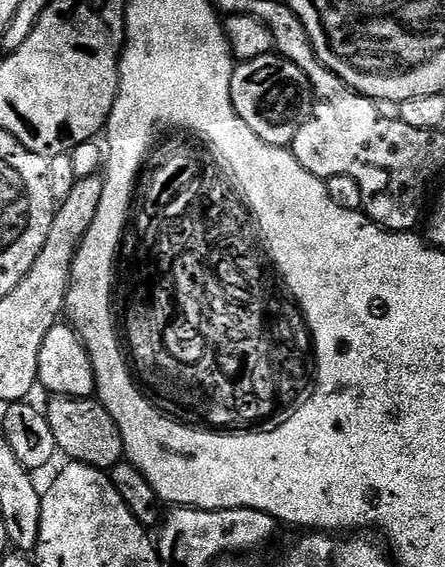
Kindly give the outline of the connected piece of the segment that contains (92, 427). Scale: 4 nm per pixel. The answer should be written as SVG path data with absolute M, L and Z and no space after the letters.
M53 397L50 402L49 406L44 406L43 412L51 427L51 435L55 437L58 450L62 454L65 452L69 461L81 461L93 469L109 471L122 460L123 450L117 425L109 418L109 412L100 400L87 397Z

